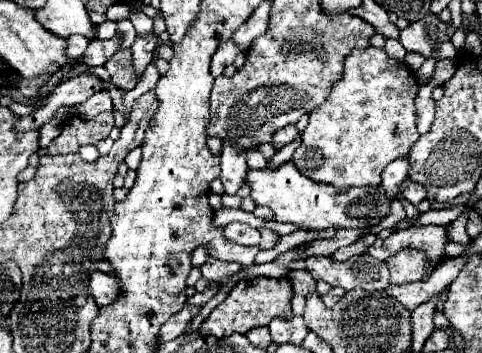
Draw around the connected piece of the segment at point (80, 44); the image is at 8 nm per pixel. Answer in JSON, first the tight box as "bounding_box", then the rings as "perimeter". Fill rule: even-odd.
{"bounding_box":[68,35,90,57],"perimeter":[[[80,35],[70,37],[68,39],[68,53],[72,53],[72,57],[82,57],[84,51],[86,51],[86,47],[88,47],[88,43],[90,41],[86,37],[80,37]]]}

